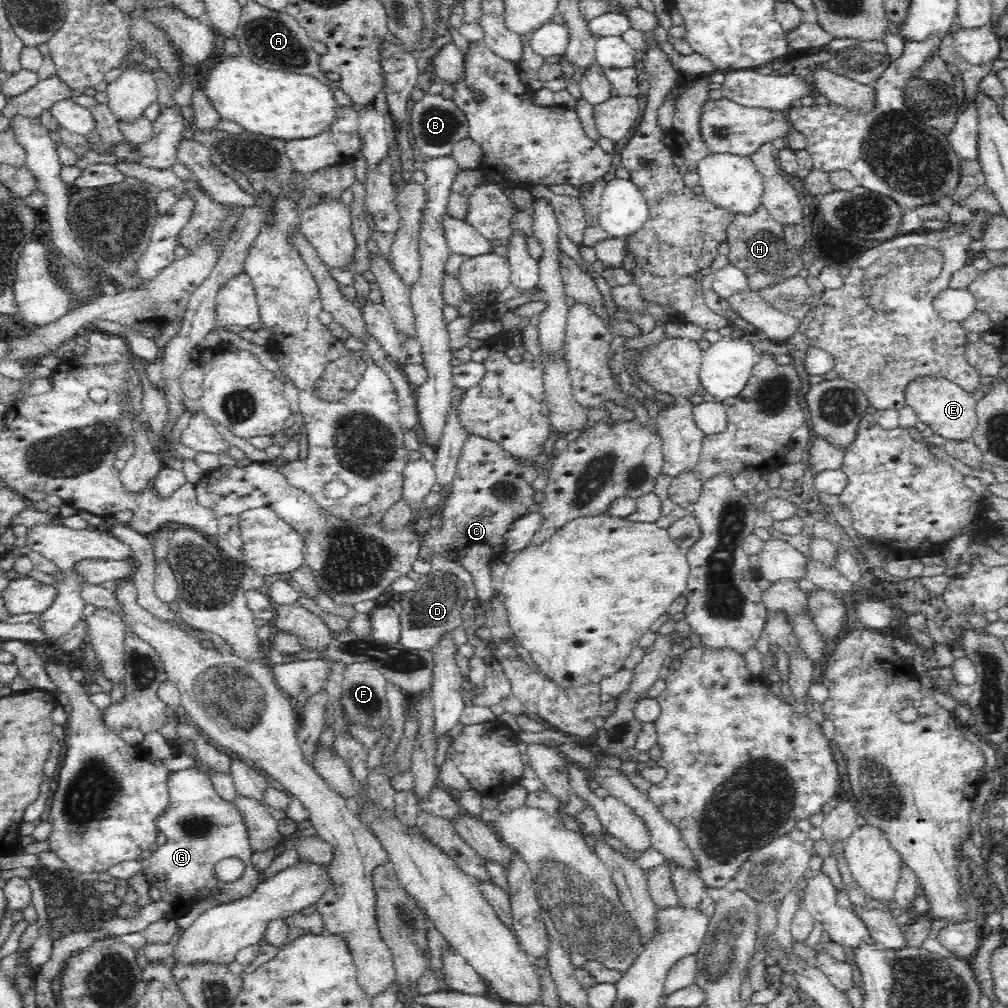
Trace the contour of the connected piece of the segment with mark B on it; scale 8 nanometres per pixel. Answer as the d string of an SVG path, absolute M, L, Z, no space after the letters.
M423 91L422 97L416 99L411 111L412 120L408 124L414 134L416 151L421 158L452 157L454 146L469 134L466 115L442 94L433 95Z

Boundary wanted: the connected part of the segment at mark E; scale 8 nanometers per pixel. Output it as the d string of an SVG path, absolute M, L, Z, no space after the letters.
M919 377L906 386L906 401L917 414L917 420L928 424L933 438L938 440L970 439L978 426L977 401L971 393L945 378Z

